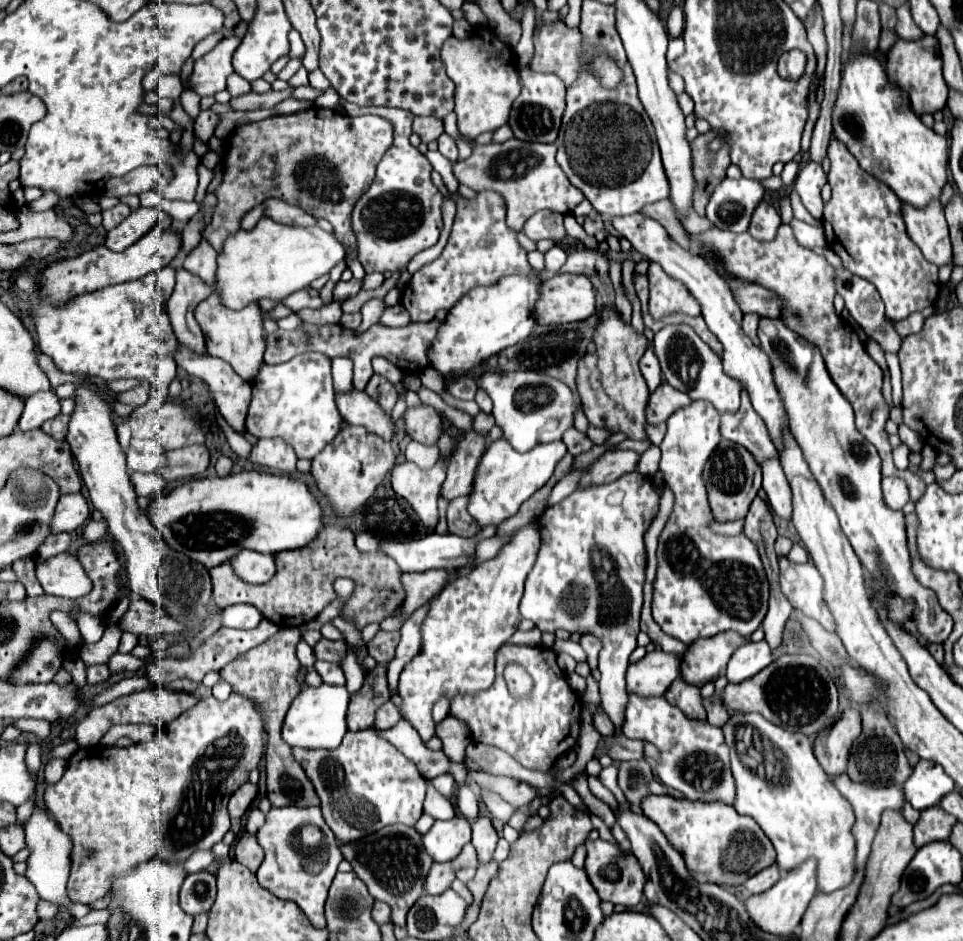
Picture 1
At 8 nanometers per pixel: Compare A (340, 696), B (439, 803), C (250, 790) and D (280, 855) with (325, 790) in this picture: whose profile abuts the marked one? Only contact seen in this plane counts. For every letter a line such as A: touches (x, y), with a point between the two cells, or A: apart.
A: touches (322, 748)
B: touches (424, 799)
C: apart
D: touches (327, 824)

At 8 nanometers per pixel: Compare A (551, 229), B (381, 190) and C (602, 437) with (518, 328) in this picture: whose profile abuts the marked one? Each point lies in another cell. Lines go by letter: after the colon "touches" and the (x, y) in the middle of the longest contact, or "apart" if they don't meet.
A: apart
B: apart
C: apart

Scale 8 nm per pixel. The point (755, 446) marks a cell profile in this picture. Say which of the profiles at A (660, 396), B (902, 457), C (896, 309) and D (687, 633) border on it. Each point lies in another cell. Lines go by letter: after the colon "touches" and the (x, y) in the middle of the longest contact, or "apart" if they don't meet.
A: apart
B: apart
C: apart
D: touches (719, 427)

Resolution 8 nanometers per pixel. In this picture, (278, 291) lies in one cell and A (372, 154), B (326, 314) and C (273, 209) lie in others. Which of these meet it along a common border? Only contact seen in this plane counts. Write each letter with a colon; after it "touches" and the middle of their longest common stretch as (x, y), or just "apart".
A: touches (227, 237)
B: apart
C: touches (288, 224)

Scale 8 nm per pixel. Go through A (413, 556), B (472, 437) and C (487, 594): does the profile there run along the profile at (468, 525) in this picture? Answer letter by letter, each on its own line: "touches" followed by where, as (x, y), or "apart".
A: touches (459, 536)
B: touches (458, 497)
C: apart

